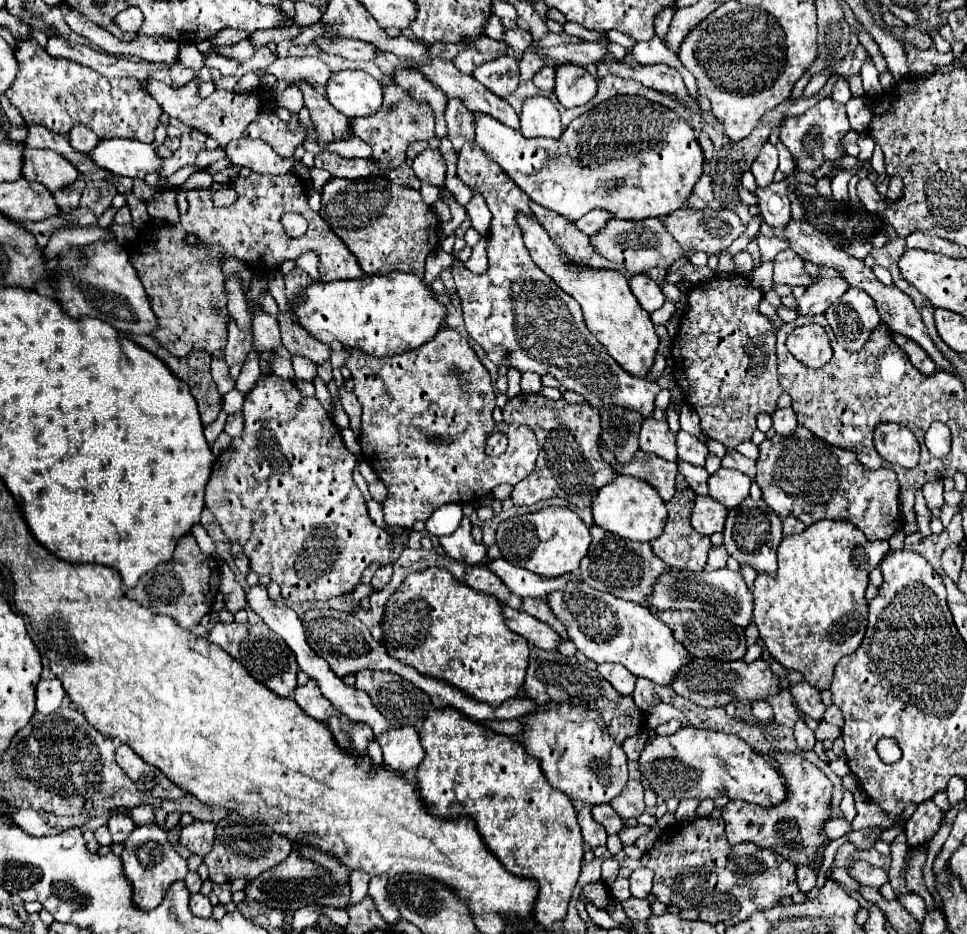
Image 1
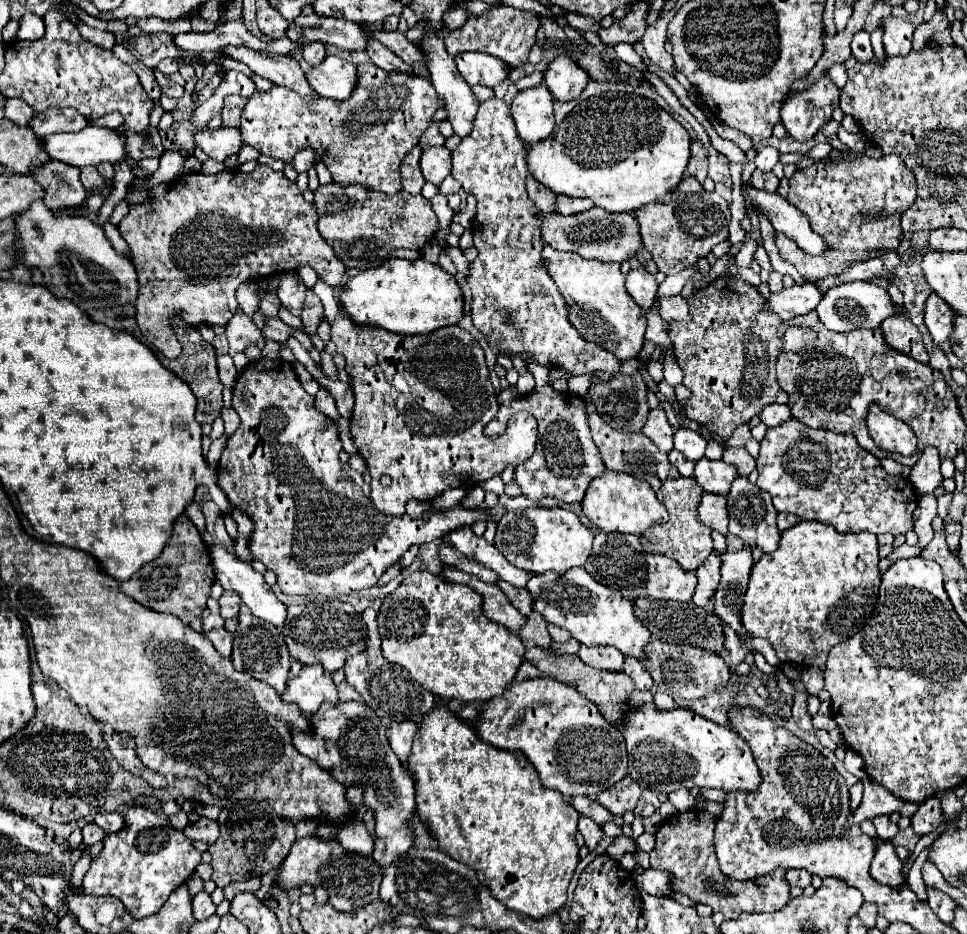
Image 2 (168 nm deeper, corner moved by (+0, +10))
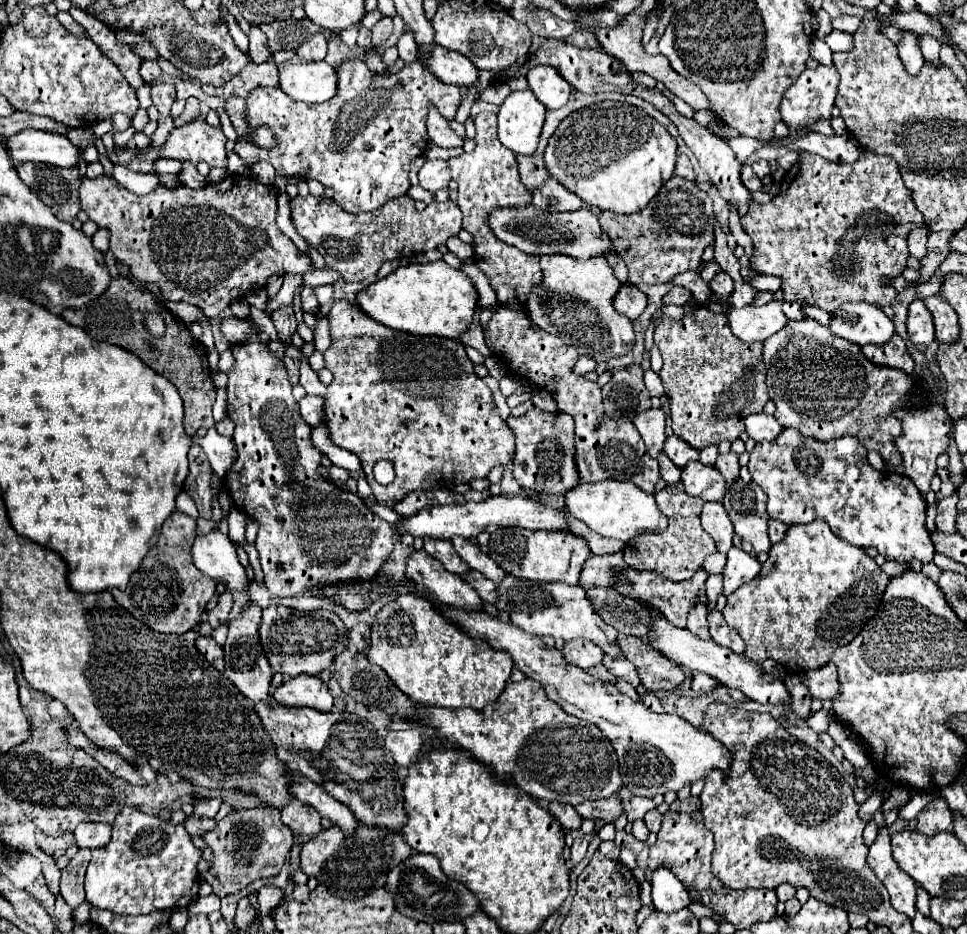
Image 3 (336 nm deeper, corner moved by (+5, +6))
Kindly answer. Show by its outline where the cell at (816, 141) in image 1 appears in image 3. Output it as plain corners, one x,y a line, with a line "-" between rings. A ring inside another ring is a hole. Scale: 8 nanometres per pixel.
818,66
814,70
804,70
800,74
800,78
792,84
792,88
788,88
782,96
782,104
780,104
782,122
798,136
804,136
806,124
812,124
814,120
830,118
830,110
834,106
834,98
836,98
836,90
838,90
838,80
840,80
840,76
838,76
836,68

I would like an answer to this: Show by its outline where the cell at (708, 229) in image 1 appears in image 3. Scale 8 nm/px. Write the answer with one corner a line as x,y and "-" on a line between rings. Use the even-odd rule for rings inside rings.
672,176
650,204
634,214
620,216
614,212
598,214
602,228
614,240
616,252
624,258
632,284
664,284
676,274
696,270
706,246
714,242
714,210
712,198
698,190
692,180

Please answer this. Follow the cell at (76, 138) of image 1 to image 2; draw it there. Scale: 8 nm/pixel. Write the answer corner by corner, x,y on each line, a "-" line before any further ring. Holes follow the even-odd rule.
51,108
45,112
35,112
35,116
31,118
31,124
29,124
29,128
37,136
45,136
45,134
53,134
53,132
79,132
85,126
87,126
87,120
71,108
65,108
65,110

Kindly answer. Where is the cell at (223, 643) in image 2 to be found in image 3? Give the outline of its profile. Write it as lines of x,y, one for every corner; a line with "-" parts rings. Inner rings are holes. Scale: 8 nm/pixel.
202,636
202,638
196,640
196,646
198,646
200,654
204,654
210,664
214,664
220,672
224,672
224,652
222,652
222,648
214,642
214,638

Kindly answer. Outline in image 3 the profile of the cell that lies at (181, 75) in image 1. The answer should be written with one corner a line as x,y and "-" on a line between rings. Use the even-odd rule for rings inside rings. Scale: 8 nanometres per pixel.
144,60
144,62
142,62
142,68
140,68
140,74
142,74
142,78
146,80
146,84
150,84
150,82
154,82
154,80
162,74
162,70
160,70
158,62
154,62
154,60

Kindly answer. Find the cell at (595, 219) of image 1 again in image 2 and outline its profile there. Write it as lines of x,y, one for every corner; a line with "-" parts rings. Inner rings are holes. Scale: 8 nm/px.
559,194
559,196
557,196
557,202
555,202
555,210
561,212
561,214
585,212
585,210
589,210
591,206
593,206
591,200
585,200
585,198
571,198
571,196
565,196
565,194

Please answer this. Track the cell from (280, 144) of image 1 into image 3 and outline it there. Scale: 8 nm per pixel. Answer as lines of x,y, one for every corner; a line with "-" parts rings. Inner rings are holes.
348,60
340,64
336,72
338,72
338,92
332,100
322,104
296,102
290,96
286,96
286,92
282,92
280,88
270,88
270,86
254,88
246,98
246,120
250,124
250,130
256,130
262,124
268,126
274,132
278,144
272,150
262,150
248,138
240,138
236,142
234,152
248,166
254,160
268,160
280,176
286,178
298,176
302,180
314,178
334,190
334,198
344,210
358,214
358,212
376,210
388,200
408,192
410,188
408,166
412,158
424,154
428,146
428,134
426,134
428,104
434,104
446,120
452,120
460,104
460,90
450,84
442,84
442,80
438,80
420,62
406,64
396,74
374,76
374,72
370,72
362,60

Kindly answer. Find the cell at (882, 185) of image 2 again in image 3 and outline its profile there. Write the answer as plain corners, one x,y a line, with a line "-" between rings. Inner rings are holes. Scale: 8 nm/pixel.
864,152
854,164
836,164
822,156
806,154
794,164
782,184
780,192
768,204
752,204
742,218
742,228
750,234
756,256
752,268
758,274
772,274
782,278
786,302
808,302
826,312
834,312
844,302
870,302
878,308
892,304
896,290
886,286
884,278
900,276
906,268
908,248
906,236
912,228
922,226
922,214
916,210
910,190
904,186
898,164
890,156

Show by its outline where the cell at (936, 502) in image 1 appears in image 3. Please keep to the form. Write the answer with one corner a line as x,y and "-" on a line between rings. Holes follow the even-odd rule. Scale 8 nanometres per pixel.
926,372
924,378
920,378
920,382
926,386
926,392
930,392
930,404
928,408
922,408
922,410
898,410
896,412
896,416
902,420
902,436
896,440
896,448
904,460
904,474
910,480
914,480
920,494
926,496
930,490
930,482
936,476
936,458
942,452
946,452
950,424
948,424
948,414
942,408
942,400
938,398
938,390
934,386
932,374

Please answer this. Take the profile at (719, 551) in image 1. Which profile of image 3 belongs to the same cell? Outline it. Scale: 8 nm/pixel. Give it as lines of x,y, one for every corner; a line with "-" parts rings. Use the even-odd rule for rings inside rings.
698,602
688,616
688,626
686,626
692,634
696,634
702,640
710,640
710,632
708,632
708,612
706,612
706,604

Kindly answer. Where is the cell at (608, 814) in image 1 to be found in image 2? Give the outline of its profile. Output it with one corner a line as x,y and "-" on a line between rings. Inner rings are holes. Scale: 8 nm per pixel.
575,796
575,798
571,798
569,802
571,802
571,806
573,806
581,816
587,816
587,818
591,818
591,820
597,822
597,824
603,824
603,822
613,820
613,818
611,818
611,812
607,812
599,802
595,802
595,800
587,798
587,796

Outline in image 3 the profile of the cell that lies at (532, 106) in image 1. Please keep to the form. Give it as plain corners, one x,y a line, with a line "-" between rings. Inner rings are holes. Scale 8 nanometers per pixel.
512,92
498,112
498,138
514,154
534,154
546,108
534,92

